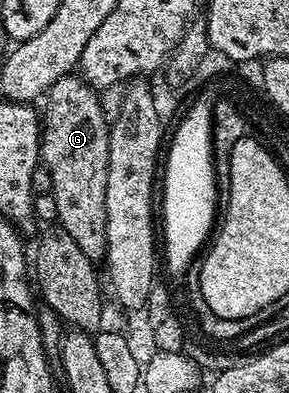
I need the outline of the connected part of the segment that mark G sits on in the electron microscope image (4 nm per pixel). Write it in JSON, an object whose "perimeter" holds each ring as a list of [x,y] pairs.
{"perimeter":[[[67,76],[56,80],[56,84],[52,84],[52,88],[44,96],[44,103],[45,102],[46,111],[43,109],[40,114],[40,137],[42,140],[40,162],[44,170],[50,173],[50,186],[54,189],[54,210],[58,213],[58,218],[56,218],[57,225],[62,226],[64,232],[68,232],[68,236],[72,236],[72,240],[76,240],[76,245],[80,247],[80,252],[84,252],[84,256],[88,256],[91,262],[95,264],[101,263],[106,252],[106,237],[108,236],[106,189],[108,188],[108,140],[110,139],[110,126],[102,110],[102,100],[99,91],[85,82],[81,76]]]}

